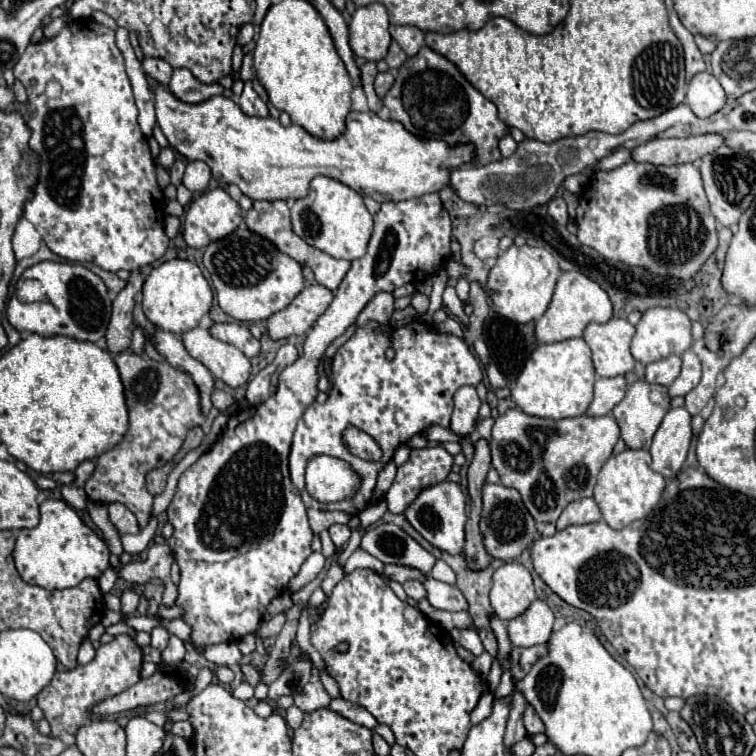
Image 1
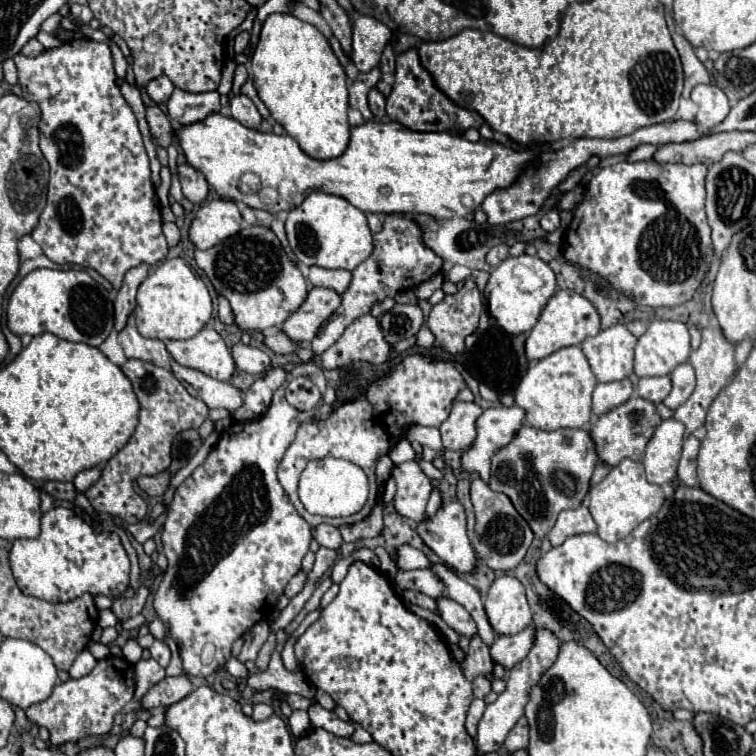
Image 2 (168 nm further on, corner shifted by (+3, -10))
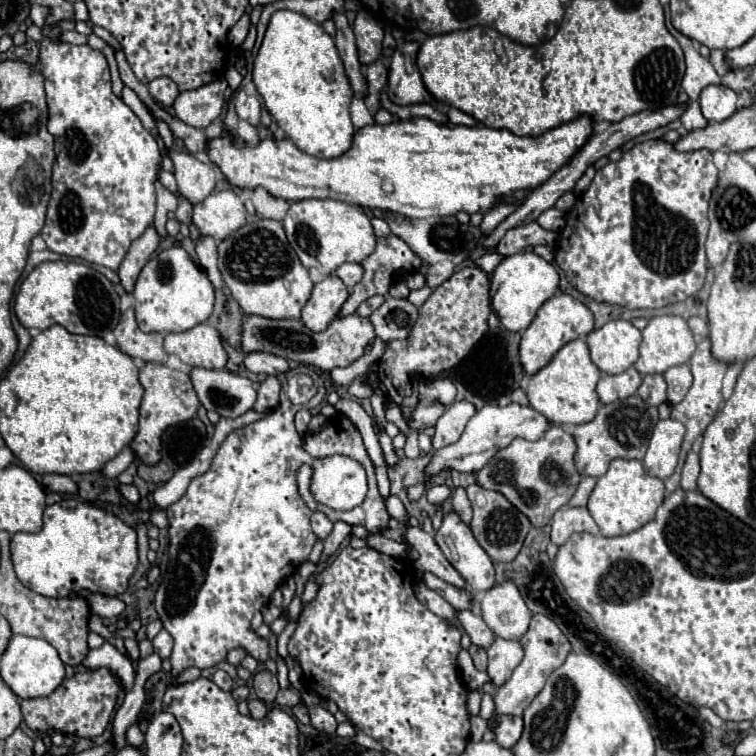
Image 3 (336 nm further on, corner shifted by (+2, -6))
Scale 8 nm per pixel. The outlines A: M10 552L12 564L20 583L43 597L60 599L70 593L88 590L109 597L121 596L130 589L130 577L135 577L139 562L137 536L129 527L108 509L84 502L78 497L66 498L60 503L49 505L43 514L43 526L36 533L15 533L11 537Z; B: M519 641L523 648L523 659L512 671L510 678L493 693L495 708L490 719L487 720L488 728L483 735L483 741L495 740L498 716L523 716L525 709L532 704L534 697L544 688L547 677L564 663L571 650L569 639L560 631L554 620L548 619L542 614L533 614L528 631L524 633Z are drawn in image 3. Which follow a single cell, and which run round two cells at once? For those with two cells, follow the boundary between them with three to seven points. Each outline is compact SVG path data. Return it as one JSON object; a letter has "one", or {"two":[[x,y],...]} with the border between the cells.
{"A":"one","B":"one"}

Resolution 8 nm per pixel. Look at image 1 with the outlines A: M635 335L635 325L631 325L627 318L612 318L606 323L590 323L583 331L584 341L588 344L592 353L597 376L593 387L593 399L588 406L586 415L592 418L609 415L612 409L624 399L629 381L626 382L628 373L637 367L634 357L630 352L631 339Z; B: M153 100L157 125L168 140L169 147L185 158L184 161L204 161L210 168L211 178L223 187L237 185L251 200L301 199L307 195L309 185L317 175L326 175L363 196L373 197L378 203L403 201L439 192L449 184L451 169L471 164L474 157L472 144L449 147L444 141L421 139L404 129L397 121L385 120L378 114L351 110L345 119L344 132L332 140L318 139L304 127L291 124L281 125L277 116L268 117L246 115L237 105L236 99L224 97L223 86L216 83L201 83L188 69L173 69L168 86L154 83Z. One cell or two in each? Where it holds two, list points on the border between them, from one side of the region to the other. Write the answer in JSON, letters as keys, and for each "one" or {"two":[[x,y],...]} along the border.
{"A":{"two":[[627,377],[618,375],[610,377],[599,376],[597,378]]},"B":{"two":[[167,86],[183,102],[188,103],[199,102],[218,94],[221,95]]}}

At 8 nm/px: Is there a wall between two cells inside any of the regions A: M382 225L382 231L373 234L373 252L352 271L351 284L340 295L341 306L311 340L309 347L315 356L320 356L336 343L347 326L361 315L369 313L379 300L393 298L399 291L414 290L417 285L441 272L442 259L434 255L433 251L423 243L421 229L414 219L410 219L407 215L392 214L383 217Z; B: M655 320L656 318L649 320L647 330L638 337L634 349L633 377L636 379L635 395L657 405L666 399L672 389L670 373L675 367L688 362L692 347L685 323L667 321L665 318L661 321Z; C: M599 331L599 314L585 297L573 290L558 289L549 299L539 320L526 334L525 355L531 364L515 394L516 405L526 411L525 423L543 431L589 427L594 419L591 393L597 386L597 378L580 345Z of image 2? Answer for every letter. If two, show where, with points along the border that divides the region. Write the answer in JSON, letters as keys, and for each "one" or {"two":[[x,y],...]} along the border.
{"A":"one","B":{"two":[[669,376],[666,374],[642,376],[636,379]]},"C":{"two":[[579,346],[577,344],[562,346],[551,354],[531,363]]}}

